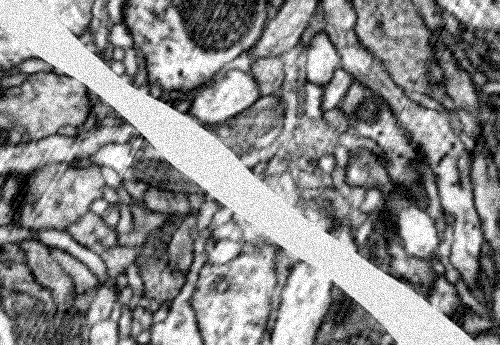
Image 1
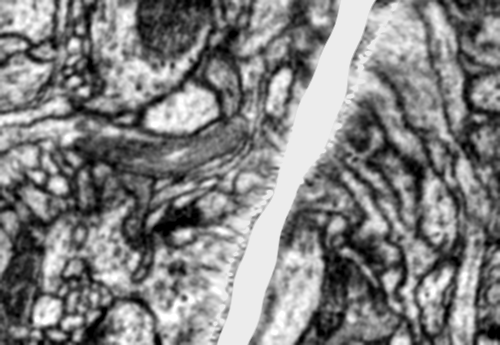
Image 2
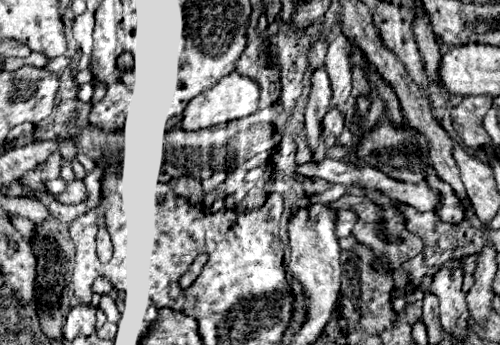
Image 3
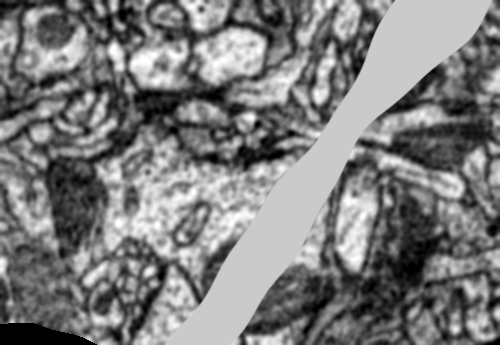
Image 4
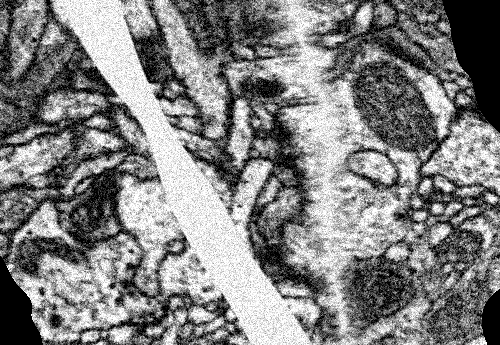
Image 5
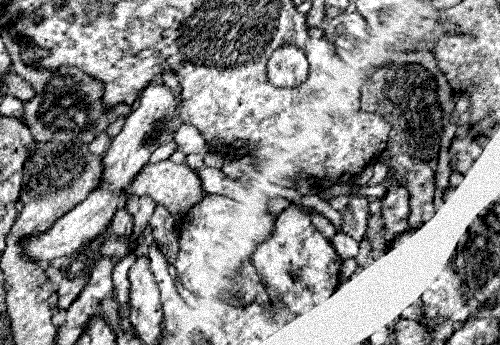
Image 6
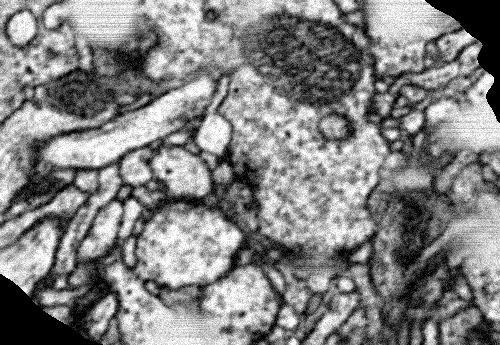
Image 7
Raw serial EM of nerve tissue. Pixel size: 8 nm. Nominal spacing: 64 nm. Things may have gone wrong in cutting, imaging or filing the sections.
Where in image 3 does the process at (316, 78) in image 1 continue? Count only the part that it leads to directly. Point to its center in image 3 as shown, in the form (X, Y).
(317, 105)

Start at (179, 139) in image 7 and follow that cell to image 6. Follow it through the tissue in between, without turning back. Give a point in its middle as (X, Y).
(163, 152)

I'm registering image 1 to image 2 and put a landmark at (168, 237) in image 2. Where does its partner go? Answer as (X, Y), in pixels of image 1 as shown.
(219, 252)

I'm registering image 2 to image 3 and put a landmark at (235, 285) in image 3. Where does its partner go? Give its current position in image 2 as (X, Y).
(187, 285)

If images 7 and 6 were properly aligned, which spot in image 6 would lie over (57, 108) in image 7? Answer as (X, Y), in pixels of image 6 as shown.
(46, 201)

